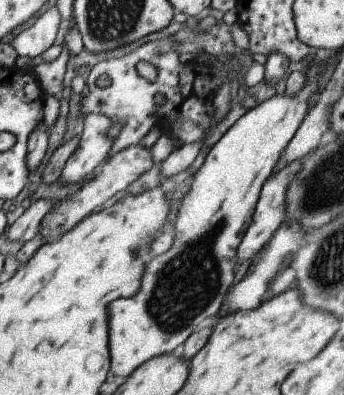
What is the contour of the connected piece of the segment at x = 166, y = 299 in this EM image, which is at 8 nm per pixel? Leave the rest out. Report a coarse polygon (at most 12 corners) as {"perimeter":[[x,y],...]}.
{"perimeter":[[281,90],[209,149],[172,246],[109,305],[126,378],[217,314],[263,182],[317,92]]}

